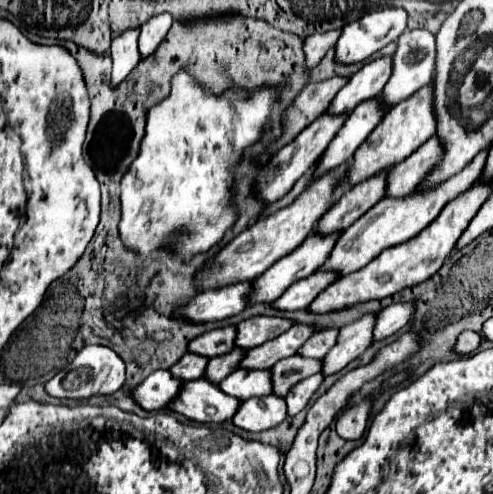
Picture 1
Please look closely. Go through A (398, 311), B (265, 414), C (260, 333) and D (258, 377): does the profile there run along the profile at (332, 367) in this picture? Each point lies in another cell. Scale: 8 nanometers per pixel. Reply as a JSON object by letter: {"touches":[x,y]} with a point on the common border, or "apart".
{"A":{"touches":[373,327]},"B":"apart","C":"apart","D":"apart"}

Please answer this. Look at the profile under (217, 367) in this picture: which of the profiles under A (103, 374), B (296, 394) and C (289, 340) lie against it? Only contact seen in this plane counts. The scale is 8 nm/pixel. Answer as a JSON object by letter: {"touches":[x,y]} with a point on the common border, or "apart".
{"A":"apart","B":"apart","C":{"touches":[240,359]}}

